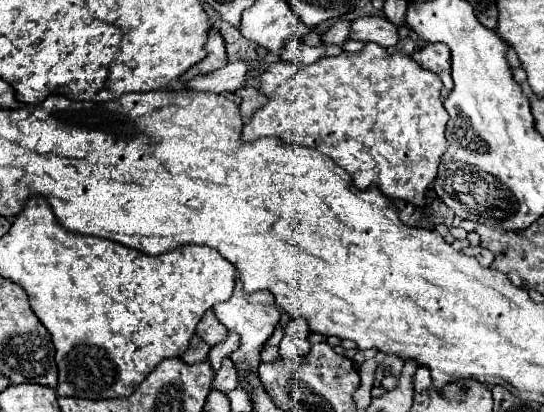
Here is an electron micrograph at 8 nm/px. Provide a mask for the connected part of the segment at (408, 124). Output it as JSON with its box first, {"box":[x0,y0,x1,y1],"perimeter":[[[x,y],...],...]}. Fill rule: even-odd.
{"box":[241,43,449,205],"perimeter":[[[367,43],[359,53],[321,57],[311,65],[277,61],[269,65],[259,83],[259,89],[269,97],[269,103],[253,113],[243,127],[241,139],[255,141],[259,137],[277,137],[293,145],[311,147],[349,171],[357,189],[377,185],[385,197],[425,205],[425,191],[437,177],[439,159],[445,153],[445,147],[449,147],[445,139],[449,115],[443,107],[441,85],[441,79],[437,79],[433,71],[417,67],[417,63],[403,53],[389,55],[387,49],[377,43]]]}

